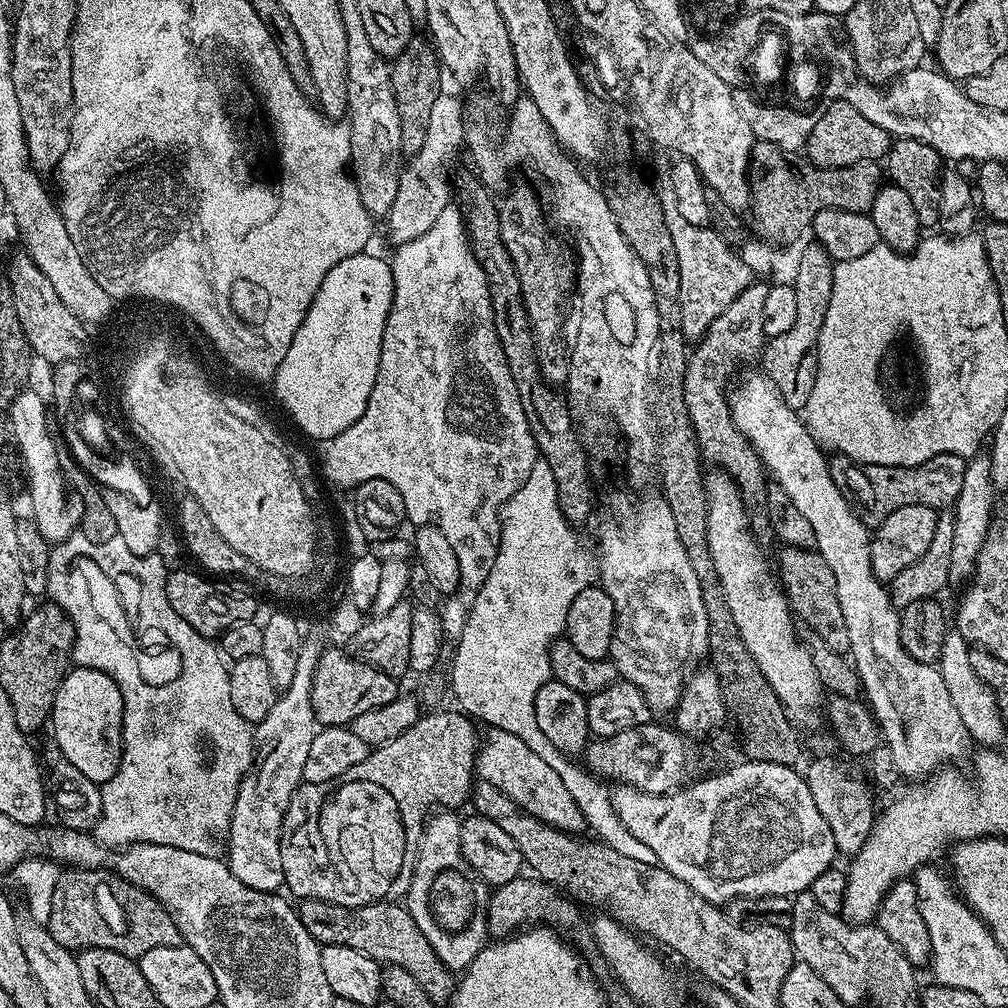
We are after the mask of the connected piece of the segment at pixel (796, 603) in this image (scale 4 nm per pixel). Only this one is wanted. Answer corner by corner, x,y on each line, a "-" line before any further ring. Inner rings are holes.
781,547
780,576
783,591
797,617
800,616
816,631
815,639
830,650
841,654
850,649
850,634
846,630
846,618
842,618
842,602
838,602
838,590
834,582
834,570
826,566
826,558
807,548

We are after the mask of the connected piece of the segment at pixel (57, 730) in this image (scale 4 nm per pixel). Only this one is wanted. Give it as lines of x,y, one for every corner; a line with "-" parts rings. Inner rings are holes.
78,667
68,671
54,698
51,728
51,739
67,760
74,762
74,766
86,774
86,778
101,786
114,778
120,768
120,755
124,753
124,703
110,674

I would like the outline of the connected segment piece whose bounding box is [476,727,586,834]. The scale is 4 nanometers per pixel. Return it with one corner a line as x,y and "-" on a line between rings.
489,727
485,738
481,739
476,756
476,771
481,779
497,786
522,810
526,810
534,818
549,824
551,828
558,828
561,832
580,834
585,831
583,811
570,796
570,790
566,790
563,780
522,738
518,738
509,731
501,728

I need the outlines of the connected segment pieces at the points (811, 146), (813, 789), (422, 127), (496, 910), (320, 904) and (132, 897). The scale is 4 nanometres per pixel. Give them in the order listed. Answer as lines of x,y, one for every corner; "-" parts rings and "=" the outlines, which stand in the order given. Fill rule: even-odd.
833,100
827,105
829,108
819,117
813,119
810,138
806,145
807,159
818,168
849,168
855,164
880,162
888,155
892,147
893,137
888,135
882,126
874,126
874,122
862,118
854,106
841,100
=
820,758
812,763
805,770
804,777
819,813
831,828
837,851
848,858
855,856
865,845
875,824
876,812
872,810
872,798
867,786
860,779
850,776
844,765
830,758
=
412,39
392,64
394,102
398,102
398,123
402,130
402,153
405,157
418,154
418,150
422,150
422,142
426,142
426,129
430,123
434,98
442,95
440,72
442,73
442,65
435,48
427,39
=
519,876
506,884
499,885
488,897
488,930
493,937
508,938
529,924
545,922
549,927
563,933
585,933
582,926
581,907
560,893
555,885
538,878
-
531,878
531,879
530,879
-
542,919
542,920
541,920
-
545,919
545,920
544,920
=
300,900
298,911
302,926
310,930
317,944
350,946
350,950
358,950
374,958
381,966
402,966
402,970
407,970
422,985
422,990
426,990
433,1005
447,1005
451,1001
457,977
453,969
446,967
438,954
434,954
434,946
426,942
426,934
418,930
418,922
414,922
403,903
385,902
347,908
341,904
327,904
325,900
=
107,868
61,871
46,927
54,942
69,950
105,948
133,958
158,946
181,943
172,915
147,890
126,882
126,878

